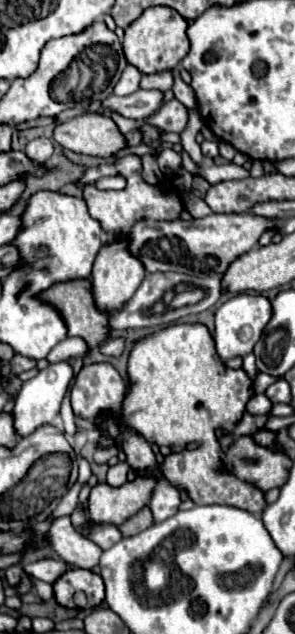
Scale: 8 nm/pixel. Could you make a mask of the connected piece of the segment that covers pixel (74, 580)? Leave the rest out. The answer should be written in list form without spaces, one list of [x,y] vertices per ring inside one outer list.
[[[74,568],[74,570],[66,570],[54,584],[54,598],[60,606],[66,608],[76,608],[74,606],[74,592],[82,590],[88,596],[88,606],[86,608],[96,608],[102,604],[104,600],[104,582],[98,574],[90,572],[90,570],[82,570],[82,568]]]

